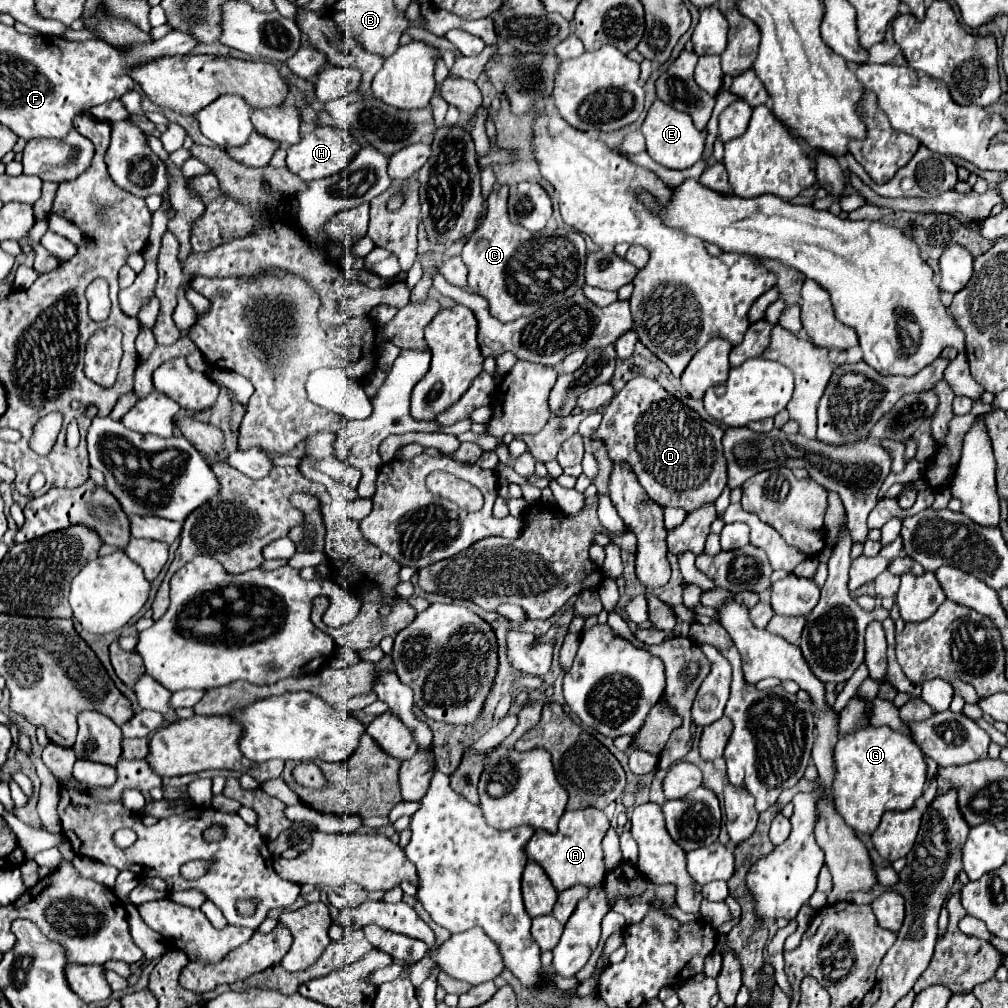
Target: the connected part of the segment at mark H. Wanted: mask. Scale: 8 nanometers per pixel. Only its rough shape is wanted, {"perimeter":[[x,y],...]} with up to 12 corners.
{"perimeter":[[316,126],[288,148],[302,180],[342,172],[360,144],[346,130]]}

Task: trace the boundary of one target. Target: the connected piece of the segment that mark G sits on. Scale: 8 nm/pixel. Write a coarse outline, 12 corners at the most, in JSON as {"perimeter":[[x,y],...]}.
{"perimeter":[[888,726],[834,746],[834,806],[872,834],[926,786],[914,740]]}

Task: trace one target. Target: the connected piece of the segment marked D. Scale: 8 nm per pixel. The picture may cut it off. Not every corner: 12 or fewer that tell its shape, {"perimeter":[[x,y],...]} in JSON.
{"perimeter":[[638,376],[590,438],[650,500],[690,514],[726,486],[720,426]]}

